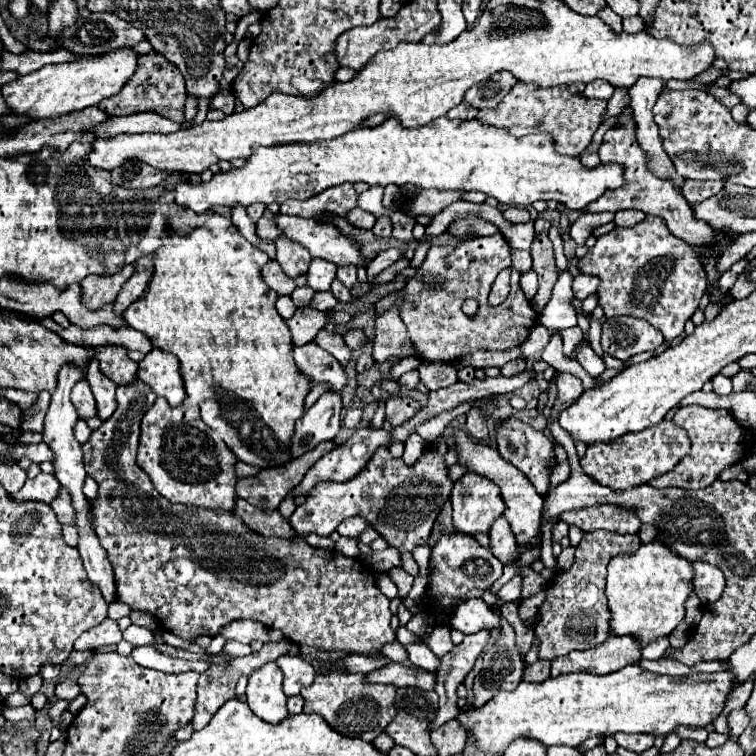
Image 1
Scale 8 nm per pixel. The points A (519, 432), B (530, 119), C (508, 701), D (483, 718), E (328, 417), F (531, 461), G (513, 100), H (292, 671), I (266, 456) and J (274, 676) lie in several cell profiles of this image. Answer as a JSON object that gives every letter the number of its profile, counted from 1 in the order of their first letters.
{"A":1,"B":2,"C":3,"D":3,"E":4,"F":1,"G":2,"H":5,"I":6,"J":7}

